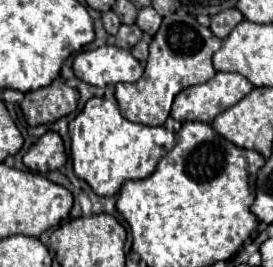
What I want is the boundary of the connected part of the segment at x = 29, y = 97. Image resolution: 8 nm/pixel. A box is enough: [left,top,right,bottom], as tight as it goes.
[21,79,79,125]

